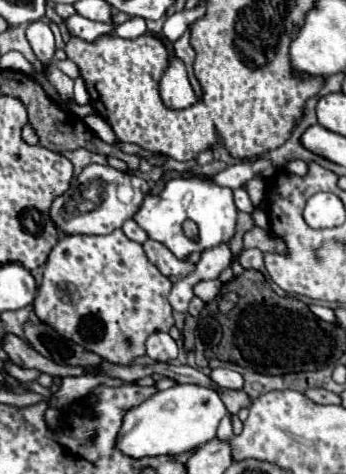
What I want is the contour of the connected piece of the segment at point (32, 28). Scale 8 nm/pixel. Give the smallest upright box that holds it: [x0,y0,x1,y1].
[27,22,55,68]

